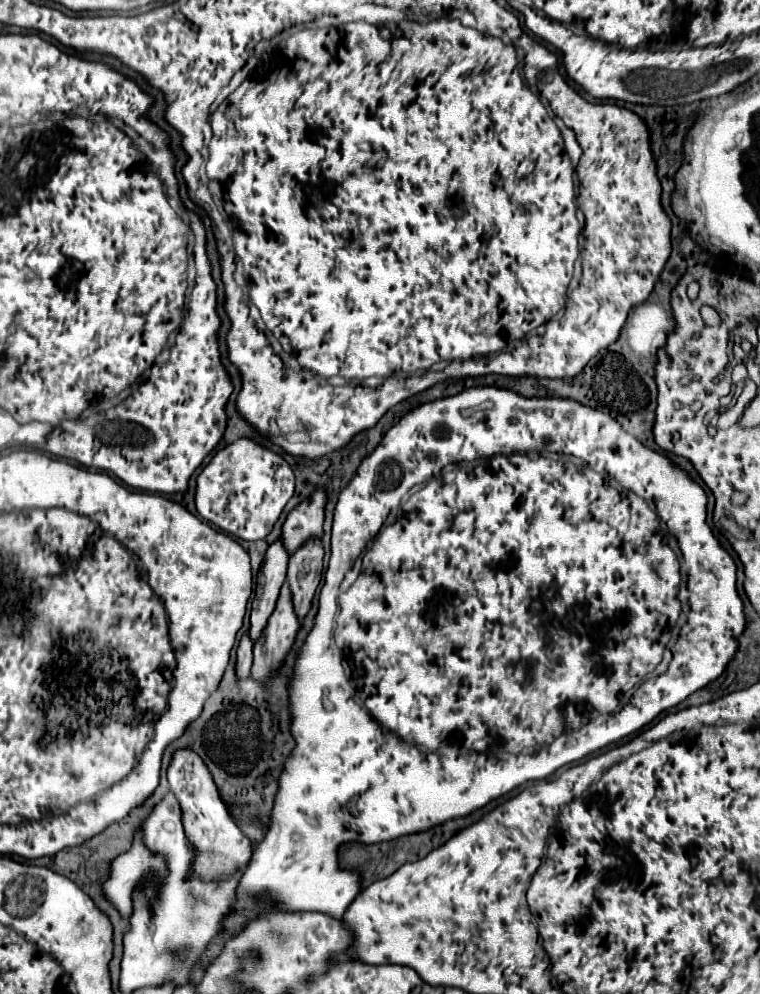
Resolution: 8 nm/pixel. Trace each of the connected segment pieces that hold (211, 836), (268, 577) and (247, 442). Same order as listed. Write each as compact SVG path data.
M191 748L175 750L171 764L167 768L167 780L169 780L171 792L181 802L187 838L197 850L193 872L207 880L231 876L241 864L249 860L251 844L239 832L239 828L231 822L227 808L223 806L223 800L219 798L219 790L211 778L211 772L207 770L207 764Z
M275 540L265 556L265 562L257 574L257 588L255 588L255 600L251 610L251 638L253 642L259 638L261 630L267 624L267 618L275 610L275 602L281 590L281 584L285 582L287 574L287 550L279 546L279 540Z
M239 438L219 450L209 466L199 474L195 504L203 520L235 538L255 542L271 532L283 506L293 496L293 488L295 474L283 456L253 438Z

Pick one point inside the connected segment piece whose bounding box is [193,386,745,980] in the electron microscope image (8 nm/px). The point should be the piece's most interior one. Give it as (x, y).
(462, 636)

